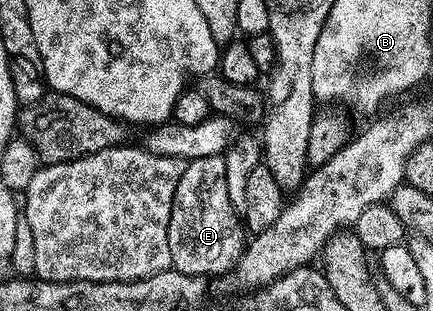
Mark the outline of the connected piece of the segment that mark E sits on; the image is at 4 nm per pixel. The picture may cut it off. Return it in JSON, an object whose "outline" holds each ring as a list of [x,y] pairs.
{"outline":[[[224,154],[194,159],[185,165],[172,201],[170,240],[171,269],[188,274],[222,274],[244,255],[246,227],[227,195]]]}

